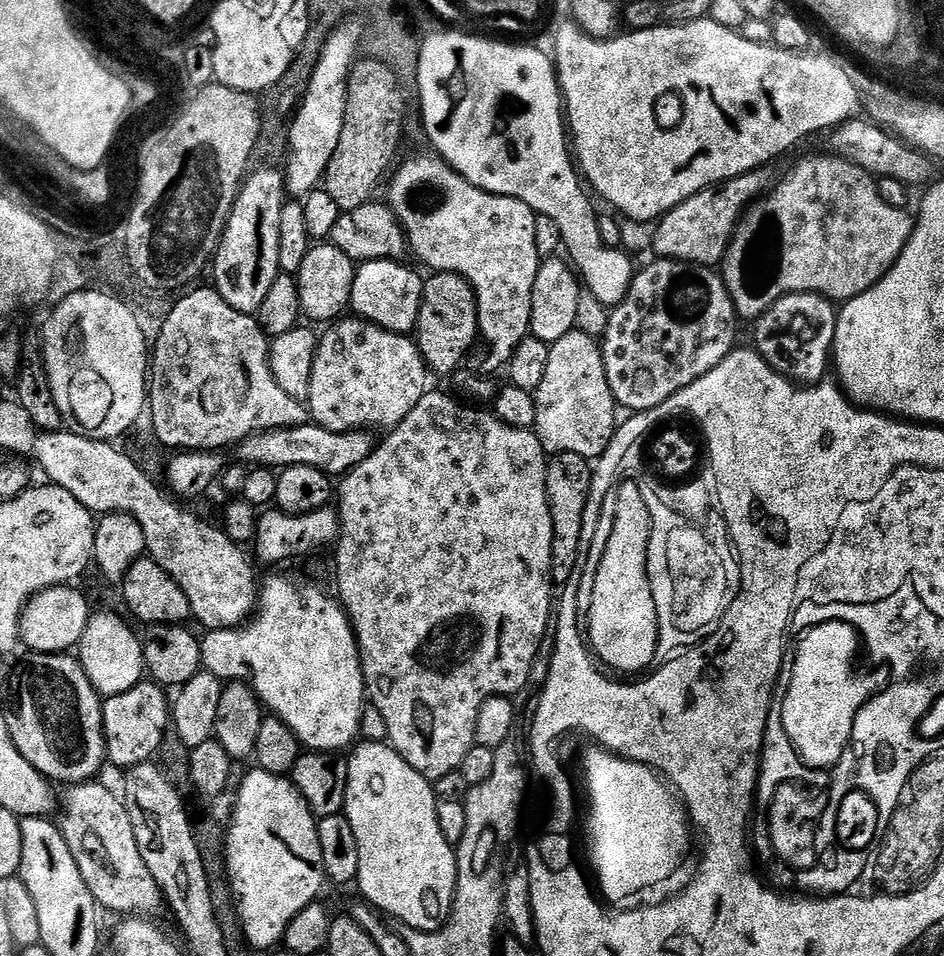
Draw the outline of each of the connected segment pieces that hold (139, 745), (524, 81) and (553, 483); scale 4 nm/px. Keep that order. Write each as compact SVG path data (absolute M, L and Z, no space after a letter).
M141 682L126 690L126 694L107 697L103 706L107 763L119 770L149 763L155 757L152 755L163 746L164 735L170 732L169 693L155 682Z
M436 32L433 36L423 37L416 82L420 91L418 116L421 116L422 130L424 126L432 143L431 151L462 174L466 182L490 194L518 198L518 202L526 202L537 216L550 218L561 231L563 251L568 251L567 259L586 290L608 310L623 302L632 285L634 267L623 247L611 248L602 242L600 216L588 201L589 193L570 155L566 113L553 57L520 44L499 44L496 40L463 36L460 32Z
M555 454L549 459L546 474L548 505L552 519L552 583L563 586L574 578L574 566L578 563L578 542L582 538L582 518L586 515L586 502L590 502L593 465L578 454Z

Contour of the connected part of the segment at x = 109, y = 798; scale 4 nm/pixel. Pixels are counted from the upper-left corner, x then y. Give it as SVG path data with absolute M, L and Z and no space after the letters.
M100 782L73 784L65 791L68 793L62 796L64 817L58 820L60 833L66 838L74 860L82 870L82 878L86 878L86 884L90 886L101 909L124 912L120 914L152 914L162 904L160 887L158 882L154 882L154 874L150 874L142 858L142 850L138 850L138 838L134 838L134 826L130 822L127 803L119 795L116 797L106 785L96 783Z

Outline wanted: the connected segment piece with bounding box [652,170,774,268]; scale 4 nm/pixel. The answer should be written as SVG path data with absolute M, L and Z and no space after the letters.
M757 170L742 174L733 180L716 184L712 188L707 188L690 198L686 198L686 202L674 206L674 210L661 216L655 225L655 228L657 227L656 233L652 236L652 248L656 251L655 255L662 260L677 260L683 264L697 264L699 268L712 268L719 265L724 259L728 243L732 241L736 226L744 217L744 213L747 212L749 206L755 204L761 196L765 195L773 187L773 184L774 176L772 180L768 170Z

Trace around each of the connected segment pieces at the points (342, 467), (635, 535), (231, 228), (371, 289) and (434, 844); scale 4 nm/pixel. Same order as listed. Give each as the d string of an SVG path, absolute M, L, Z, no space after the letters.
M309 422L293 428L271 428L269 432L255 432L254 435L246 437L245 440L239 443L238 451L240 451L241 458L245 460L243 463L248 466L259 466L273 470L283 470L290 466L314 466L328 476L340 478L351 472L362 462L366 462L366 458L370 458L370 454L376 451L378 440L377 437L374 438L372 435L373 433L368 430L331 432L321 428L315 422Z
M625 479L618 490L618 506L615 507L610 540L606 542L597 577L594 578L593 600L586 610L586 636L591 651L601 665L609 664L616 672L640 672L655 665L659 622L648 558L652 530L650 506L646 506L642 490L638 490L635 479Z
M259 167L245 179L240 193L232 207L232 213L224 227L224 233L220 236L220 245L216 247L214 268L216 264L216 281L214 287L217 292L234 306L234 310L249 314L259 313L262 301L266 299L266 293L270 286L274 286L274 278L281 275L278 262L278 226L282 222L282 206L286 203L286 185L284 174L279 167Z
M366 260L357 267L351 311L388 332L412 334L416 331L424 280L398 260Z
M387 742L383 744L357 743L351 749L347 761L346 802L344 803L342 815L350 822L350 826L354 830L354 838L358 838L358 874L356 875L355 883L357 885L360 884L360 892L365 896L361 897L377 913L383 914L385 917L393 916L394 919L401 920L401 925L404 928L413 928L419 932L436 932L447 924L448 917L452 915L452 903L456 897L458 870L456 869L456 849L450 842L446 842L446 838L442 838L442 829L438 827L438 810L436 809L438 797L433 781L426 779L422 774L418 774L418 770L414 770L414 766L410 766L410 762L406 762L406 758L399 756L393 750L391 744Z

